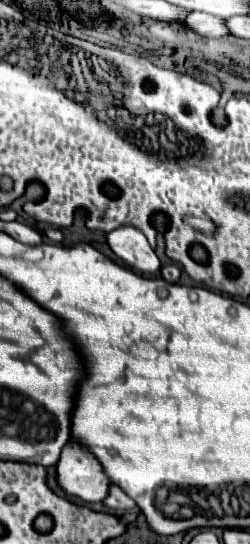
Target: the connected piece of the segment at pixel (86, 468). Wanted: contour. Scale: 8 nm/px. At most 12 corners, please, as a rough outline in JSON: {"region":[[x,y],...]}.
{"region":[[68,443],[56,465],[66,495],[104,501],[110,481],[92,453]]}

